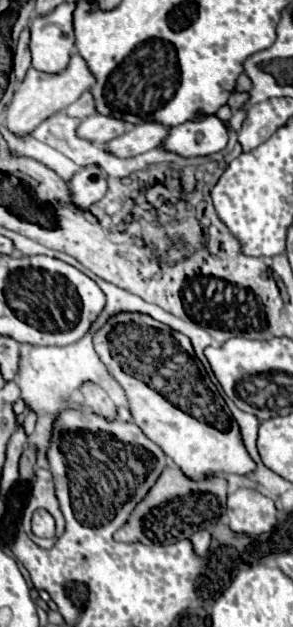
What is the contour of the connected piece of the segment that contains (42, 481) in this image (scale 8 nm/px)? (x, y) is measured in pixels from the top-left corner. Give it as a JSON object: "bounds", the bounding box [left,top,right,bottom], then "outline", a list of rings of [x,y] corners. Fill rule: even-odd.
{"bounds":[23,468,65,548],"outline":[[[37,468],[35,470],[35,476],[33,476],[33,488],[31,488],[31,496],[29,496],[29,502],[25,506],[25,514],[23,514],[23,528],[27,532],[27,536],[41,548],[51,548],[55,544],[55,540],[63,534],[65,530],[65,522],[63,522],[63,514],[59,510],[59,504],[57,504],[57,498],[55,498],[55,492],[53,492],[53,478],[51,478],[51,472],[49,470],[43,470],[43,468]],[[37,508],[45,508],[57,522],[57,534],[55,538],[51,540],[43,540],[43,538],[37,538],[33,532],[31,532],[31,516]]]}

